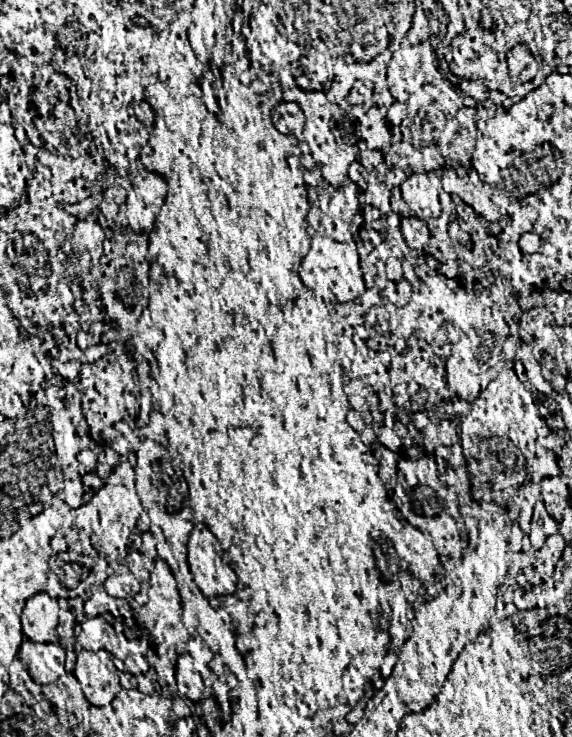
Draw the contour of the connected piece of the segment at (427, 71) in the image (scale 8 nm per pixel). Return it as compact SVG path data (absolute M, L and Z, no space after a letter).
M402 44L388 64L388 90L398 102L406 102L424 84L438 86L442 80L442 72L428 44Z

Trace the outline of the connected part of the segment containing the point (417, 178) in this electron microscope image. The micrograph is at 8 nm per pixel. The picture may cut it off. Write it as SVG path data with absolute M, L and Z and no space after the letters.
M412 174L402 184L402 198L412 208L412 214L424 220L426 224L432 224L442 212L440 192L442 192L442 186L438 178L430 174Z

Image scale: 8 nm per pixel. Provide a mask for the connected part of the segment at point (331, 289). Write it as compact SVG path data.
M316 232L312 236L312 248L308 254L302 258L300 268L298 268L300 280L304 282L306 288L322 296L326 302L346 302L354 300L364 292L364 278L362 278L362 268L356 252L354 242L336 242L328 238L324 232Z

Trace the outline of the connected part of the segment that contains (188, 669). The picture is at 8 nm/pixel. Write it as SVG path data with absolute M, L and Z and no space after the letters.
M184 654L178 662L178 670L176 670L176 680L178 680L178 692L186 698L198 700L202 694L202 678L200 672L194 666L194 660L190 658L190 654Z

